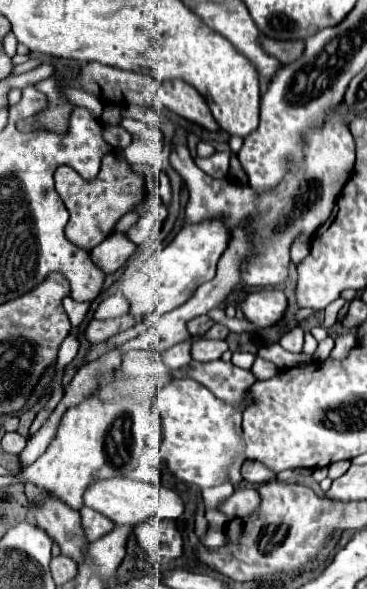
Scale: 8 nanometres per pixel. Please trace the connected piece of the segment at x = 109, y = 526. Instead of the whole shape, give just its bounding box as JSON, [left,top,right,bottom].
[80,507,114,543]

